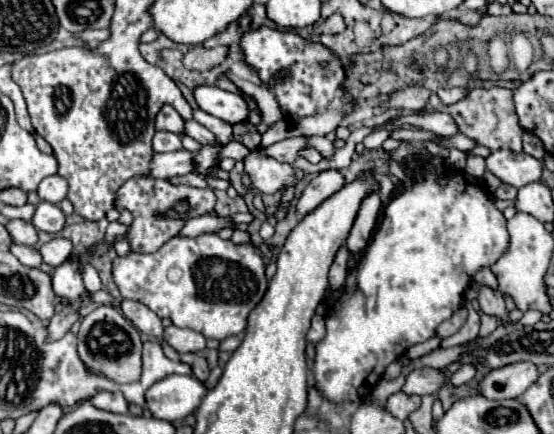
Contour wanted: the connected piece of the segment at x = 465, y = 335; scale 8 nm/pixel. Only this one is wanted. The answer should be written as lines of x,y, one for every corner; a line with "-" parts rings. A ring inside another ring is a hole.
465,299
464,304
468,309
467,320
457,333
442,340
440,346
443,349
465,344
478,337
480,315
472,308
471,301

